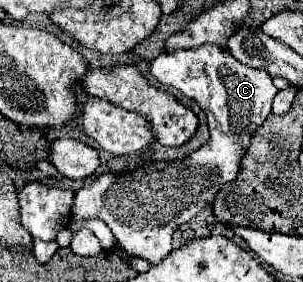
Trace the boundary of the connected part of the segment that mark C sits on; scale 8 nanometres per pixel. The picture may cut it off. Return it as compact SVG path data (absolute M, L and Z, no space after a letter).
M216 45L160 53L150 61L148 73L164 87L176 87L204 109L210 141L182 161L156 161L130 173L106 173L96 177L90 185L76 191L72 219L102 219L126 251L158 265L160 259L172 251L174 229L188 223L206 205L210 205L218 189L236 177L238 159L248 147L252 133L270 115L270 103L278 89L266 71L242 65L228 51Z

